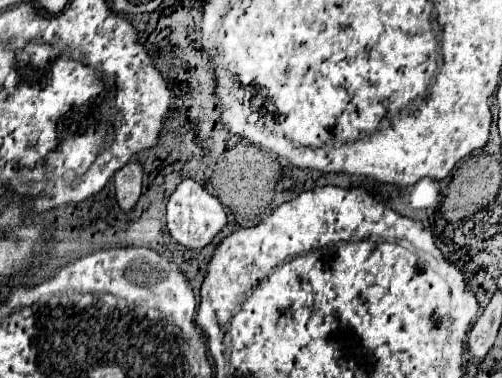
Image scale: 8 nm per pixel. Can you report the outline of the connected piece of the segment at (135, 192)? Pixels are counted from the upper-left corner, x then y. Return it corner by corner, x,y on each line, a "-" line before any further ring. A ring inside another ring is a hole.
137,158
129,160
125,168
117,170
113,176
115,190
117,190
117,202
123,210
131,210
141,194
141,178
143,178
143,168

